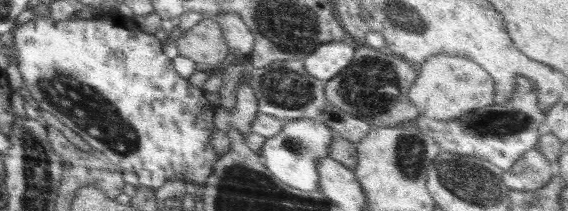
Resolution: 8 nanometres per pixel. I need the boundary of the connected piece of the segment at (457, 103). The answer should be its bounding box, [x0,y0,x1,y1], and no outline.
[408,55,494,120]

